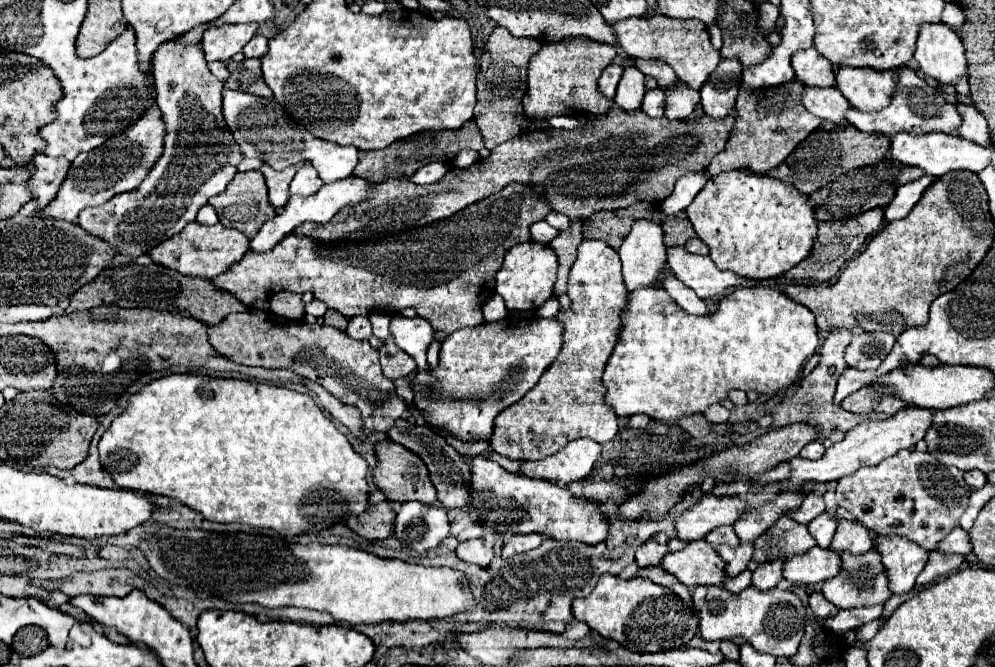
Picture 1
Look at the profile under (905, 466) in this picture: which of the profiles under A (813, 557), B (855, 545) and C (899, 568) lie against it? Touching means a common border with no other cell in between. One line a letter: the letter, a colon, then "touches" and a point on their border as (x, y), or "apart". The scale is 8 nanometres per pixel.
A: apart
B: touches (865, 525)
C: touches (905, 538)

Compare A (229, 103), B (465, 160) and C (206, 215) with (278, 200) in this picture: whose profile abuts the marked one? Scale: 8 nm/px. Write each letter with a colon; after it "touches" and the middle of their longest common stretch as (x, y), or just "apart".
A: touches (278, 170)
B: apart
C: apart

